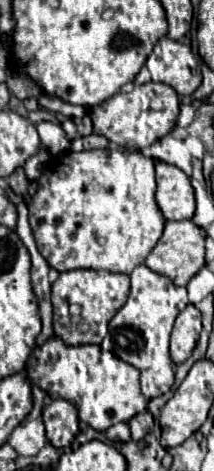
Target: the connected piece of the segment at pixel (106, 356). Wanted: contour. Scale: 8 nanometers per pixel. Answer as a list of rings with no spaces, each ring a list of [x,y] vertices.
[[[50,337],[32,349],[26,375],[44,393],[72,401],[78,407],[80,421],[96,431],[106,431],[110,425],[146,411],[146,399],[138,385],[138,369],[120,361],[110,351],[100,349],[100,345],[66,345],[60,337]]]

